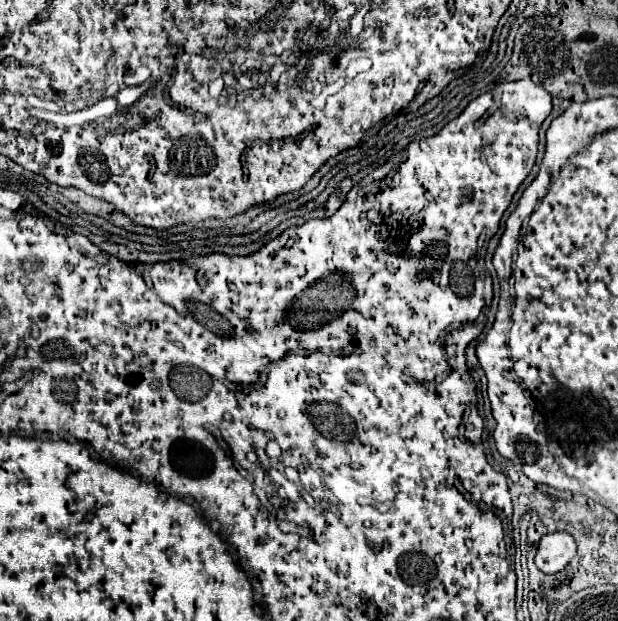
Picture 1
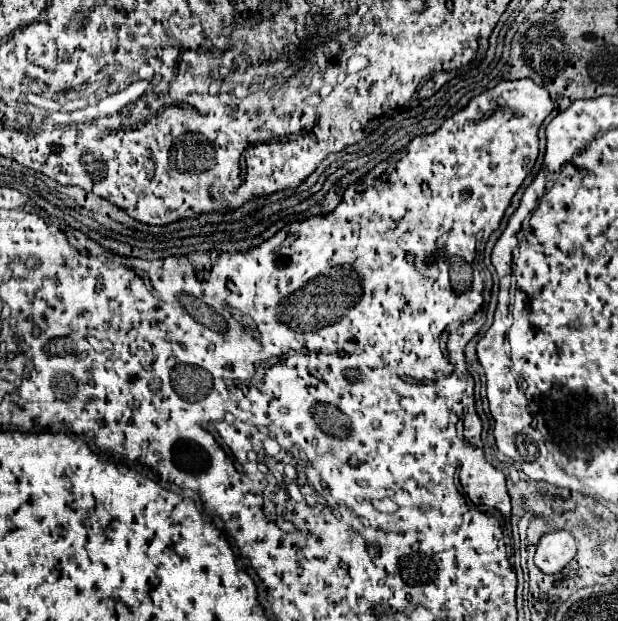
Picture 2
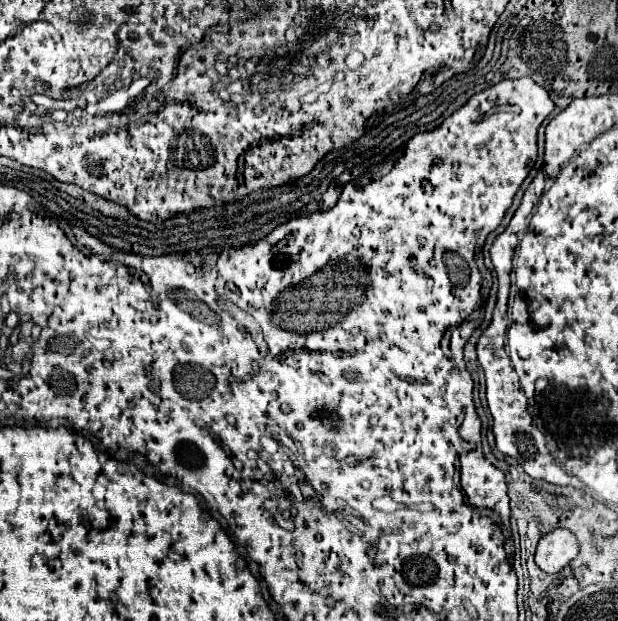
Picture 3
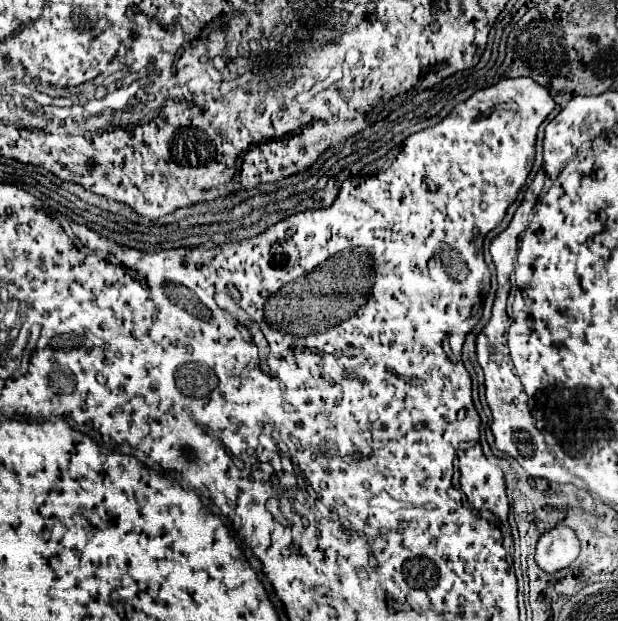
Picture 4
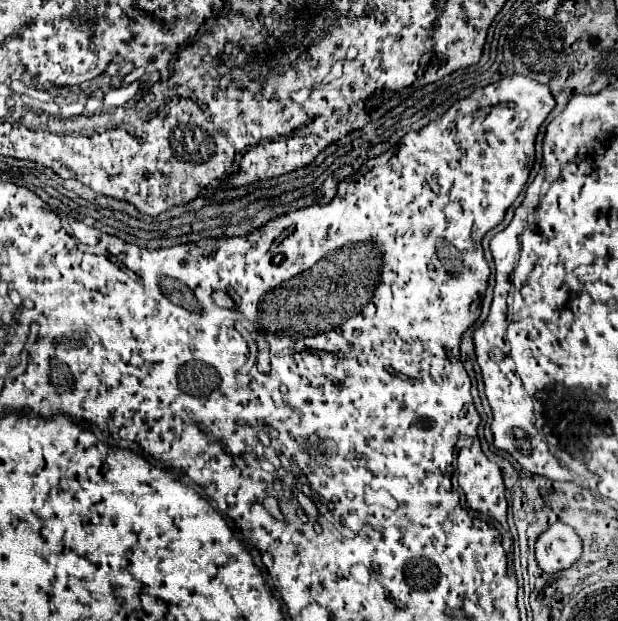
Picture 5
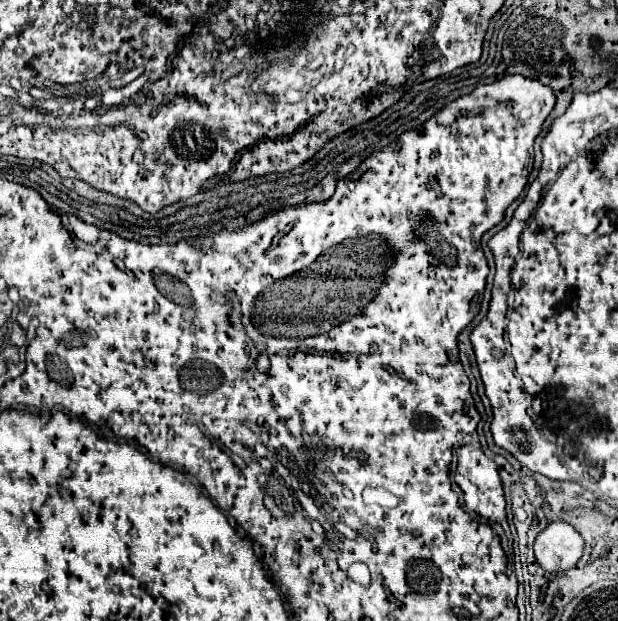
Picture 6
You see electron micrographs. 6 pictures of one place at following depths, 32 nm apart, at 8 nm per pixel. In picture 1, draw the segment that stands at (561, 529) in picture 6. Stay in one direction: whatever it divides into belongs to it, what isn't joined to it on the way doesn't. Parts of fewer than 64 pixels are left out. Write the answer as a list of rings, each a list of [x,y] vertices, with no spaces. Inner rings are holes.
[[[552,532],[538,542],[534,562],[544,574],[556,574],[564,570],[564,566],[574,558],[574,554],[576,554],[574,538],[568,532]]]

